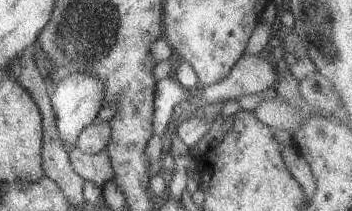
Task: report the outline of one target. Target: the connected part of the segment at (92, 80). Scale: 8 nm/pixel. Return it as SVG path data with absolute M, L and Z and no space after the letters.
M72 72L67 75L59 76L56 89L49 97L52 111L55 117L55 126L59 138L63 141L64 147L68 150L75 143L75 139L96 117L96 113L101 109L103 98L102 80L94 74L88 72Z

